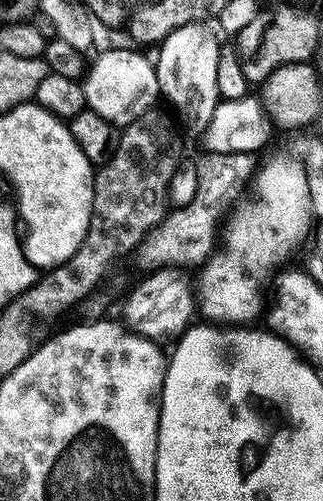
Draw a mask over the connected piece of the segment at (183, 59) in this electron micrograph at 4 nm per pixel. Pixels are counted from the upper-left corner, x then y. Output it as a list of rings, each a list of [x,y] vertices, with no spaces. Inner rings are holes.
[[[203,24],[177,28],[167,39],[158,43],[159,58],[154,59],[160,95],[175,105],[174,113],[179,113],[187,121],[189,129],[199,132],[206,131],[215,105],[221,100],[217,88],[217,56],[221,43],[215,39],[216,31],[207,28]]]

